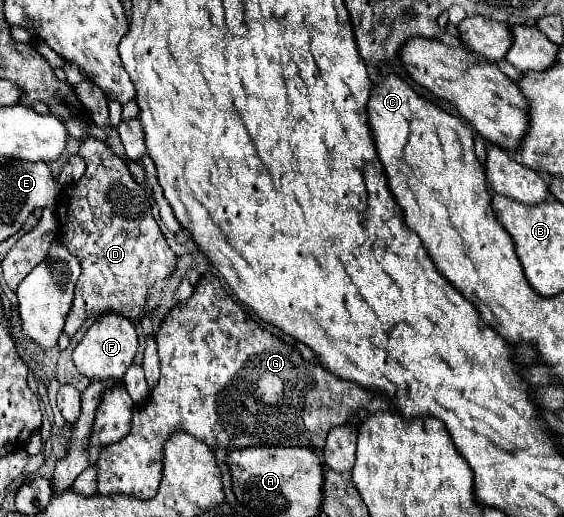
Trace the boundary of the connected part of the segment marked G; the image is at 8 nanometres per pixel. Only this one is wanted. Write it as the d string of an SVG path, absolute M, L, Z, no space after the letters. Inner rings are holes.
M208 272L200 278L200 284L196 286L192 298L184 304L178 304L174 306L166 318L162 320L162 326L160 330L156 332L156 344L158 344L158 358L160 358L160 382L158 386L150 392L148 396L148 402L146 406L140 410L136 408L134 410L134 418L132 418L132 430L130 434L116 442L116 444L110 444L102 450L98 462L96 462L96 468L98 468L98 494L126 494L126 496L134 496L134 498L140 498L140 500L148 500L148 498L154 498L156 496L156 490L158 490L158 484L162 480L162 448L164 448L164 442L168 440L168 436L174 432L174 430L186 430L188 434L192 434L194 438L206 442L210 448L214 446L222 446L224 450L234 450L234 448L242 448L242 446L306 446L306 448L318 448L322 450L324 448L324 442L326 442L326 436L330 432L330 428L334 426L340 426L340 424L346 424L350 414L356 410L356 408L390 408L390 400L384 398L384 394L380 392L372 392L368 394L366 388L358 386L356 382L346 382L334 374L330 374L326 368L322 368L320 364L312 364L312 362L306 362L300 352L292 346L292 344L286 344L282 338L270 334L268 330L260 328L228 294L226 290L222 288L220 280Z

